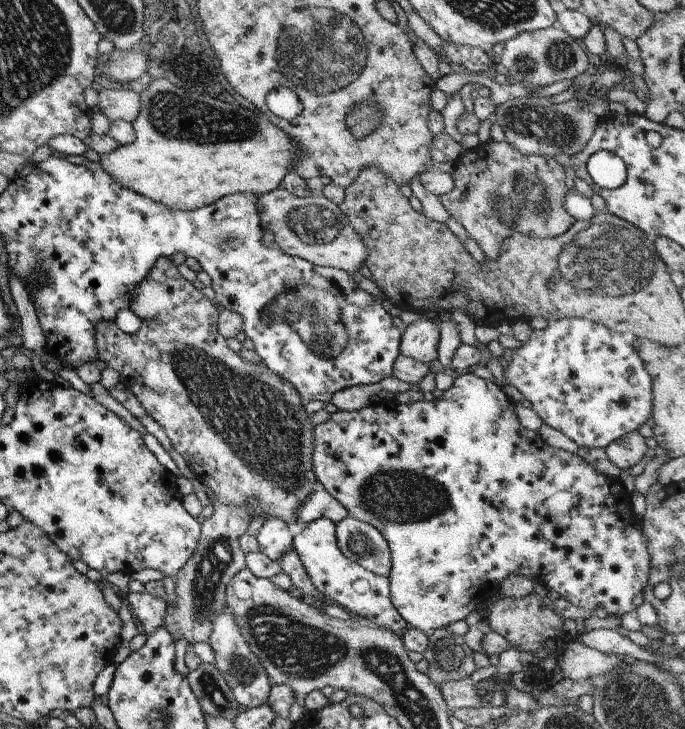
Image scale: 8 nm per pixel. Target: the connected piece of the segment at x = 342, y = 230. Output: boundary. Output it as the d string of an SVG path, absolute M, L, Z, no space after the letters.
M277 188L257 195L255 206L259 212L259 226L263 231L272 233L273 242L288 257L297 257L313 266L336 268L348 273L362 269L361 262L367 256L367 248L349 226L338 205L329 202L323 195L313 193L307 198L297 198L283 188Z

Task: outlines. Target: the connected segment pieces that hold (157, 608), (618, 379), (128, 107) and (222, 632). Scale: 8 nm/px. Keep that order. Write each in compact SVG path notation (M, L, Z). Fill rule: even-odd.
M147 591L129 592L126 595L131 614L139 621L145 636L153 634L159 626L164 625L166 601L151 596Z
M560 318L550 321L543 330L532 330L529 338L513 350L503 371L507 384L523 396L543 424L559 430L578 447L605 448L624 434L637 431L651 418L651 381L643 362L635 352L634 341L591 320Z
M103 85L103 90L98 90L97 100L98 112L109 123L115 120L132 123L141 108L138 93L133 92L128 86Z
M227 605L223 606L221 612L217 612L211 620L211 634L209 634L208 644L213 650L214 667L220 672L223 680L230 688L237 704L248 709L261 706L267 702L271 688L270 680L265 674L263 666L259 664L259 660L255 658L256 654L251 654L247 642L243 640L243 635L233 620L233 614L226 609Z

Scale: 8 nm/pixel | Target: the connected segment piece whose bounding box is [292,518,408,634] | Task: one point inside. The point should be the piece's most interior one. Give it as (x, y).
(341, 582)

